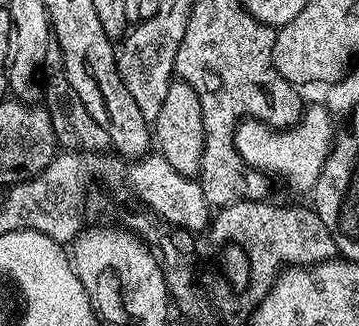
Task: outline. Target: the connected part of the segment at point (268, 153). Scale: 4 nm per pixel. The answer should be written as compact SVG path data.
M306 104L301 117L288 129L275 129L264 121L252 119L240 121L233 133L233 142L237 148L237 154L252 169L272 175L274 178L282 177L291 188L308 194L315 187L323 171L323 163L327 163L329 153L333 150L335 140L333 121L335 121L334 114L330 113L324 104Z

